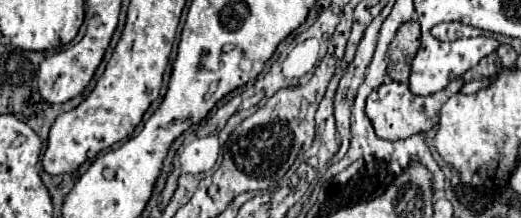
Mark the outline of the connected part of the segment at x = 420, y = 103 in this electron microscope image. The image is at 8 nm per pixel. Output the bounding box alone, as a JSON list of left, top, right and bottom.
[365,81,460,141]

